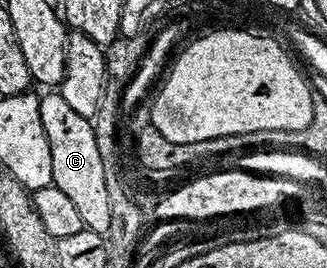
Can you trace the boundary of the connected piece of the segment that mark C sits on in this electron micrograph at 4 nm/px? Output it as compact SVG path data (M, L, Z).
M61 92L43 93L38 103L44 136L48 136L48 148L52 148L52 185L60 188L60 192L72 200L76 212L80 212L80 220L85 229L109 235L114 217L104 180L104 160L100 156L100 148L96 148L93 121L74 111Z

